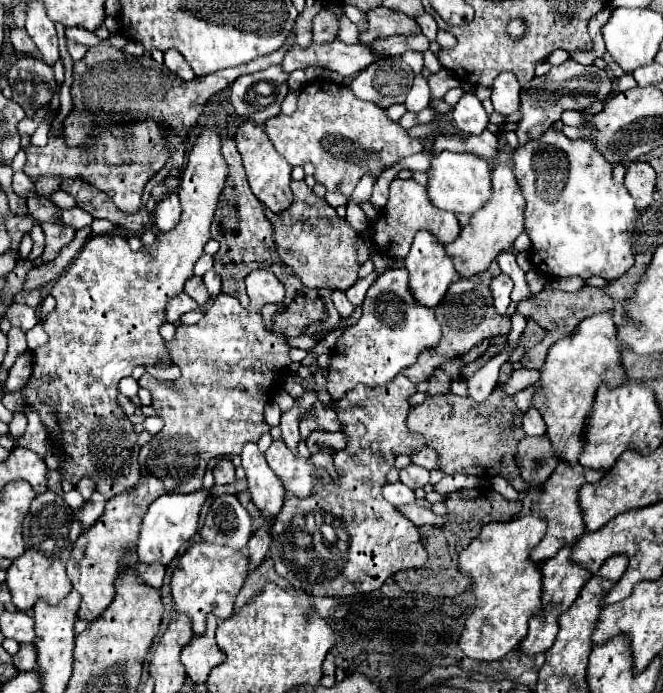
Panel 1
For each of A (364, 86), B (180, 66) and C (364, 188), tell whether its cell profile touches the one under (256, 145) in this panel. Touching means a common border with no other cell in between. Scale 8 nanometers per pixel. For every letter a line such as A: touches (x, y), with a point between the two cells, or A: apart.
A: apart
B: apart
C: apart

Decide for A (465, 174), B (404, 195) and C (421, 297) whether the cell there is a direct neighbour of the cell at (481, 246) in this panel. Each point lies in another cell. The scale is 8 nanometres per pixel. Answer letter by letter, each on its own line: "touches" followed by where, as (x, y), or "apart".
A: touches (489, 196)
B: touches (455, 238)
C: touches (451, 261)

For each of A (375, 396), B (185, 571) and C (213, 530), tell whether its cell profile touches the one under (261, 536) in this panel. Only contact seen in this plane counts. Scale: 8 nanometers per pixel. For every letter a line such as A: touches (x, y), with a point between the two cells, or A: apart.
A: touches (270, 538)
B: touches (248, 560)
C: touches (250, 538)

